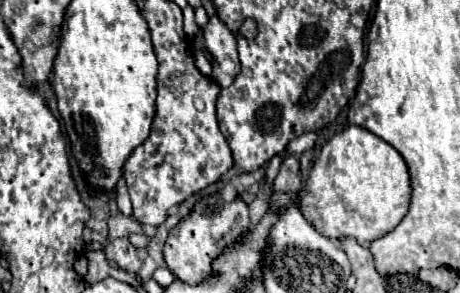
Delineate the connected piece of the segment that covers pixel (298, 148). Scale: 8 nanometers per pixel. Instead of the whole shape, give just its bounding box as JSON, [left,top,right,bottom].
[286,132,316,152]

